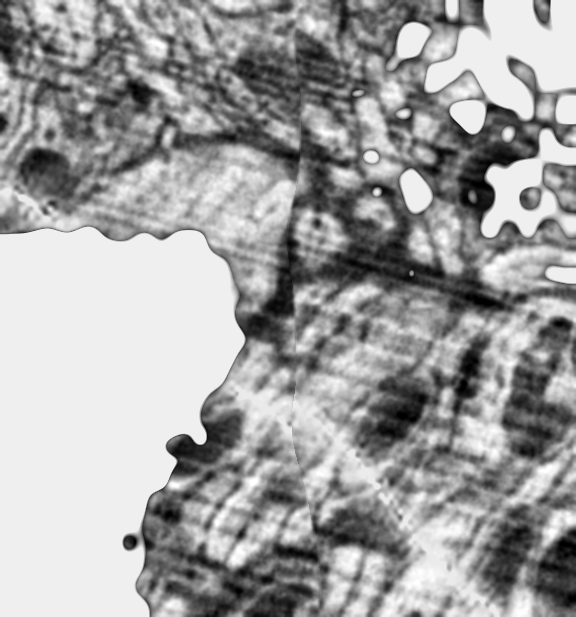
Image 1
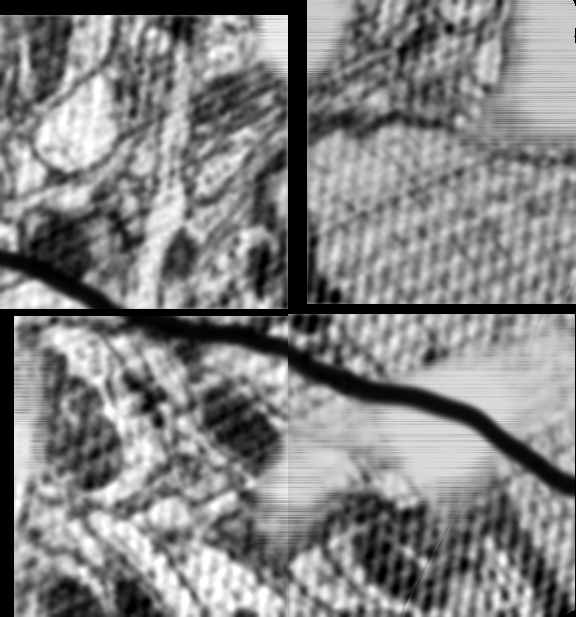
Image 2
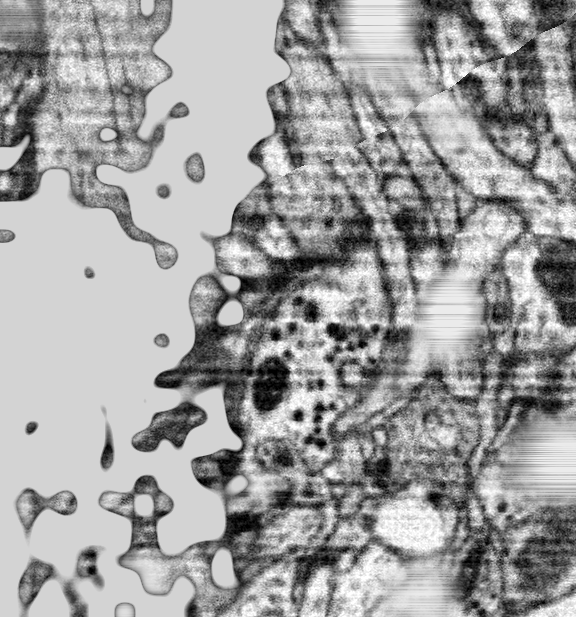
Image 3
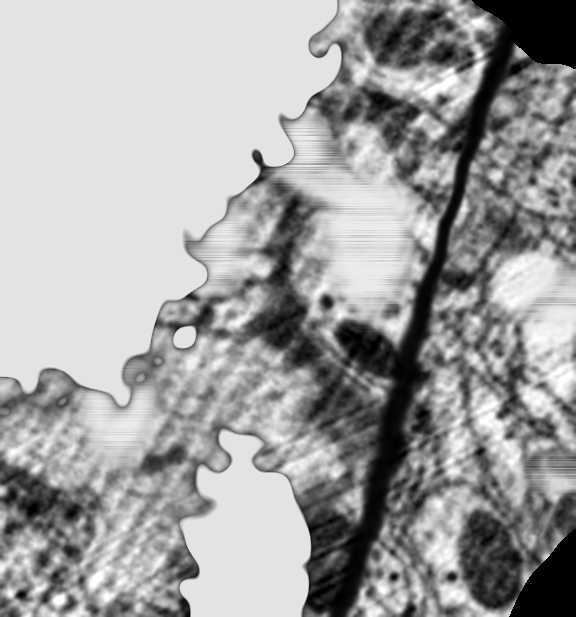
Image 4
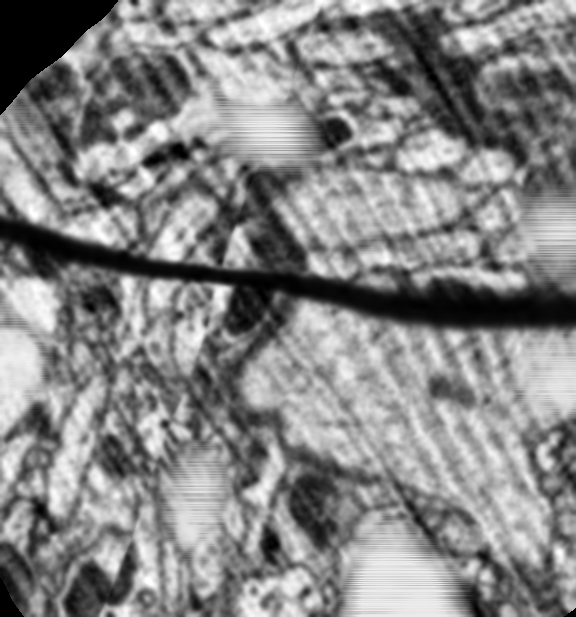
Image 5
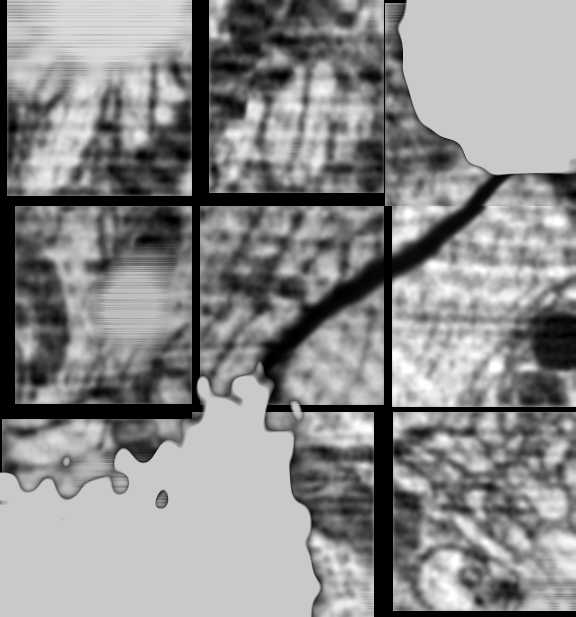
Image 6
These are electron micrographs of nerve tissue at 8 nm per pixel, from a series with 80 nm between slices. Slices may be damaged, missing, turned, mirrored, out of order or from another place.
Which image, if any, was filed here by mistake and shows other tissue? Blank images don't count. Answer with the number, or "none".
none

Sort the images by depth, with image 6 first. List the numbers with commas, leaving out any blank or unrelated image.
6, 1, 2, 5, 4, 3

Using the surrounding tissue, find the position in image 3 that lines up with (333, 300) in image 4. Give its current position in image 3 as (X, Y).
(297, 334)

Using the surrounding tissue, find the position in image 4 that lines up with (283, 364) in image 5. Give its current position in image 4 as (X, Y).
(343, 413)

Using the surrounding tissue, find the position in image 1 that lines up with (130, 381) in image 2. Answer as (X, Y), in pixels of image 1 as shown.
(485, 365)

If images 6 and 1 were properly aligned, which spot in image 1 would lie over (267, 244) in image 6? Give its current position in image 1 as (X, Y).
(307, 362)

